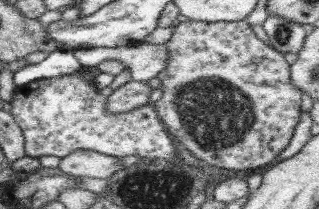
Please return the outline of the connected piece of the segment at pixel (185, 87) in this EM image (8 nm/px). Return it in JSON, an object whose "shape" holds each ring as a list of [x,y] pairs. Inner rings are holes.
{"shape":[[[246,19],[235,22],[176,22],[173,26],[173,36],[171,36],[166,46],[170,51],[171,61],[167,64],[167,68],[157,76],[161,79],[163,96],[152,104],[152,106],[155,108],[159,119],[165,124],[167,132],[169,132],[173,138],[179,140],[179,142],[183,144],[193,156],[201,161],[202,164],[211,164],[221,169],[230,169],[233,171],[256,171],[257,167],[273,162],[273,160],[287,148],[302,113],[301,89],[292,84],[290,78],[290,59],[274,48],[267,46],[265,42],[257,38]]]}

